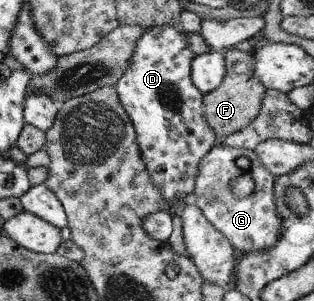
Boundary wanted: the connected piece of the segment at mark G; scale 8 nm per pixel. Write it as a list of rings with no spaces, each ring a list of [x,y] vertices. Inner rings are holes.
[[[216,143],[199,161],[190,200],[199,207],[203,217],[229,241],[237,255],[251,251],[267,251],[277,243],[281,229],[281,217],[273,203],[274,179],[275,177],[263,168],[253,150],[231,148]],[[245,171],[251,175],[253,191],[247,197],[235,197],[229,191],[229,181],[243,175]]]

